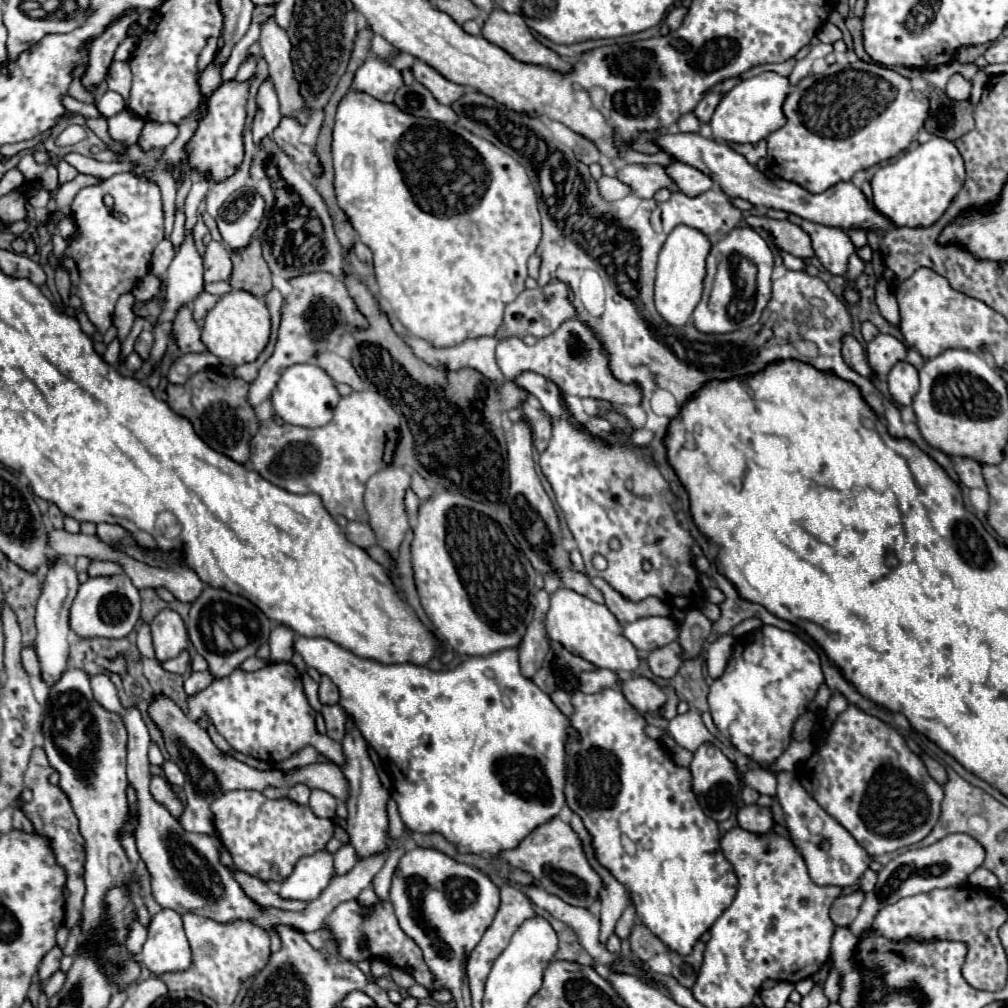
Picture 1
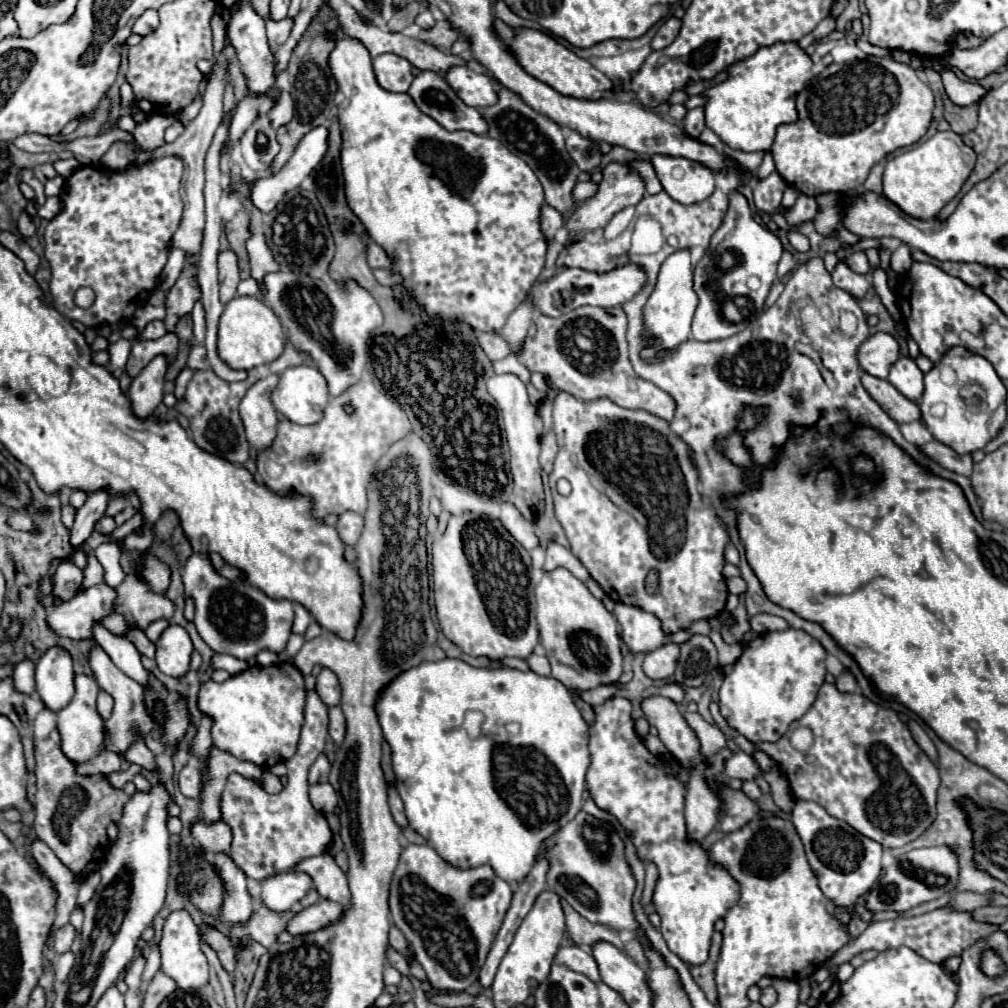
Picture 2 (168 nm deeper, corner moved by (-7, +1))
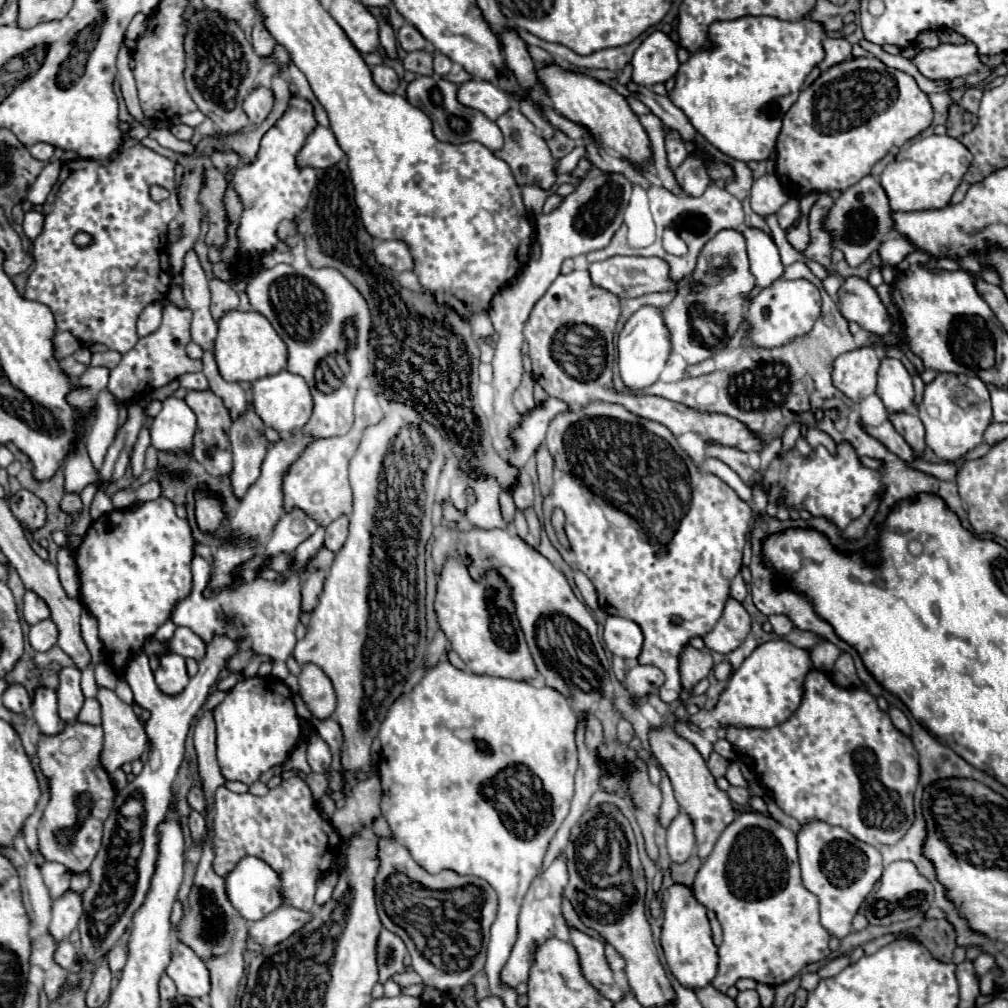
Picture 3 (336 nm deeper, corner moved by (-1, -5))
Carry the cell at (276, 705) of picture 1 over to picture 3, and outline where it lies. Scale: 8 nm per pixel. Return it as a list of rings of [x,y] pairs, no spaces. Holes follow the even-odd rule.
[[[246,677],[214,709],[218,763],[226,779],[254,783],[268,769],[282,765],[298,747],[302,729],[288,685],[276,677]]]

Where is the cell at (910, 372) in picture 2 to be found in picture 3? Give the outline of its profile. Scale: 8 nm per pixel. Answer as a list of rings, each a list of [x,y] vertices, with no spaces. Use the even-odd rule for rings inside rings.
[[[884,357],[878,371],[878,397],[884,401],[888,413],[914,409],[914,385],[912,375],[898,359]]]

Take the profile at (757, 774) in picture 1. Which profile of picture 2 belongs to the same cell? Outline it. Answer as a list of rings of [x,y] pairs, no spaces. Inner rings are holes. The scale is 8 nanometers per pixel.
[[[736,751],[736,753],[732,753],[730,759],[724,761],[724,773],[728,777],[736,777],[736,779],[742,779],[742,781],[752,781],[762,771],[750,755],[746,755],[744,751]]]

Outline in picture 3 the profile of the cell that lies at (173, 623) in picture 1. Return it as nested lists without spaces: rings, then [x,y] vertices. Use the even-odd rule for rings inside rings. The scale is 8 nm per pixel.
[[[172,651],[164,653],[160,657],[160,667],[154,671],[154,677],[156,677],[160,691],[164,691],[168,695],[178,695],[190,681],[190,677],[186,673],[184,657],[178,653],[172,653]]]

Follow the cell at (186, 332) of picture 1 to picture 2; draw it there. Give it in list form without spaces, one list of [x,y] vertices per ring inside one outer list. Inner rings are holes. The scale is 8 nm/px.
[[[194,345],[190,349],[190,357],[188,357],[188,369],[192,371],[204,371],[204,369],[210,369],[208,365],[208,359],[206,359],[206,349],[202,345]]]

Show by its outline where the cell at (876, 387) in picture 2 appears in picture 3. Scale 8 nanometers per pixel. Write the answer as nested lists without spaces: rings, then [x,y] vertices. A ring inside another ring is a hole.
[[[890,413],[888,421],[894,425],[894,429],[912,445],[914,453],[918,457],[922,457],[924,451],[924,425],[918,417],[910,415],[910,413]]]

